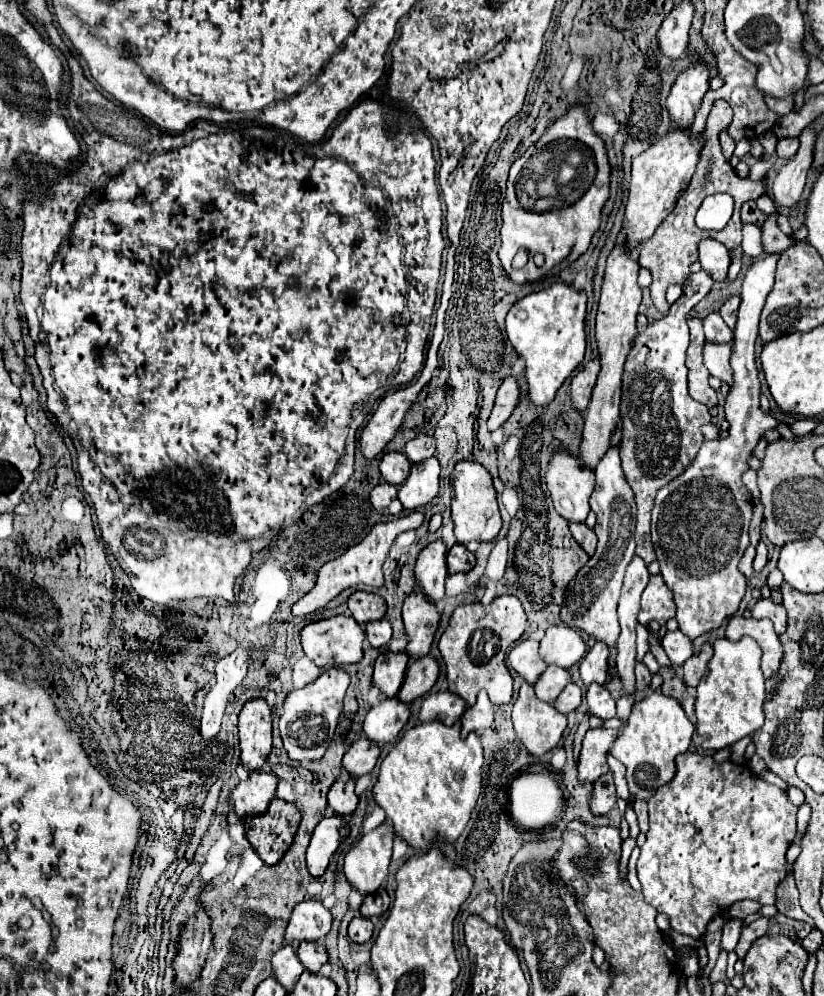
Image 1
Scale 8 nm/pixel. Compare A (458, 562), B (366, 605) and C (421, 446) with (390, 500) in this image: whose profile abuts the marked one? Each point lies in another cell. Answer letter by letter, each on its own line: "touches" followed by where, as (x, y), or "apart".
A: apart
B: apart
C: apart

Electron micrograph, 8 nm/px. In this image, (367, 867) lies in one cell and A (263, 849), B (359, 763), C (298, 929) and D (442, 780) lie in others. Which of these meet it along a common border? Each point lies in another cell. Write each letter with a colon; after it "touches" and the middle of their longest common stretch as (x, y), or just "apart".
A: apart
B: apart
C: apart
D: touches (392, 825)

